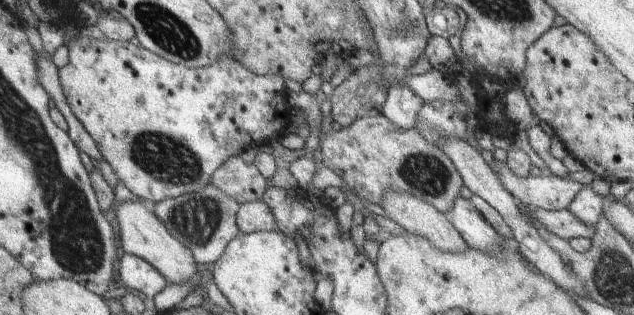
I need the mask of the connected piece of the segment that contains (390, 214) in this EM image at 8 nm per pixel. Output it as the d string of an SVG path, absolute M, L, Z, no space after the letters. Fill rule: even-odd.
M389 189L385 192L380 206L384 210L384 215L398 223L408 233L424 236L430 240L433 245L440 251L466 251L467 243L463 240L463 236L456 231L451 224L451 220L442 211L438 211L433 204L427 204L423 199L412 197L405 191L395 191Z

